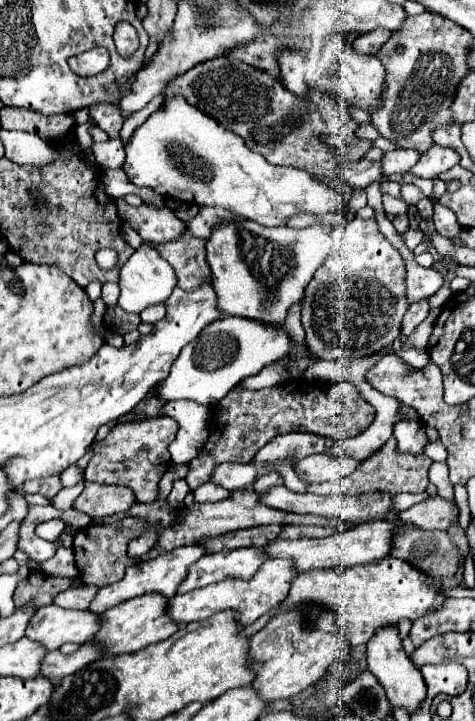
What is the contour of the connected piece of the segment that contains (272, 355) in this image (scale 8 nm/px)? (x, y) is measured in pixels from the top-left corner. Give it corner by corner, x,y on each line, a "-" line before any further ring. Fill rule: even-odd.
227,316
209,324
195,344
187,344
179,358
173,362
167,380
163,380
155,388
155,396
159,400
195,400
203,406
215,406
233,386
237,386
243,378
257,374
267,364
287,358
295,348
289,332
279,324
259,322
241,316

